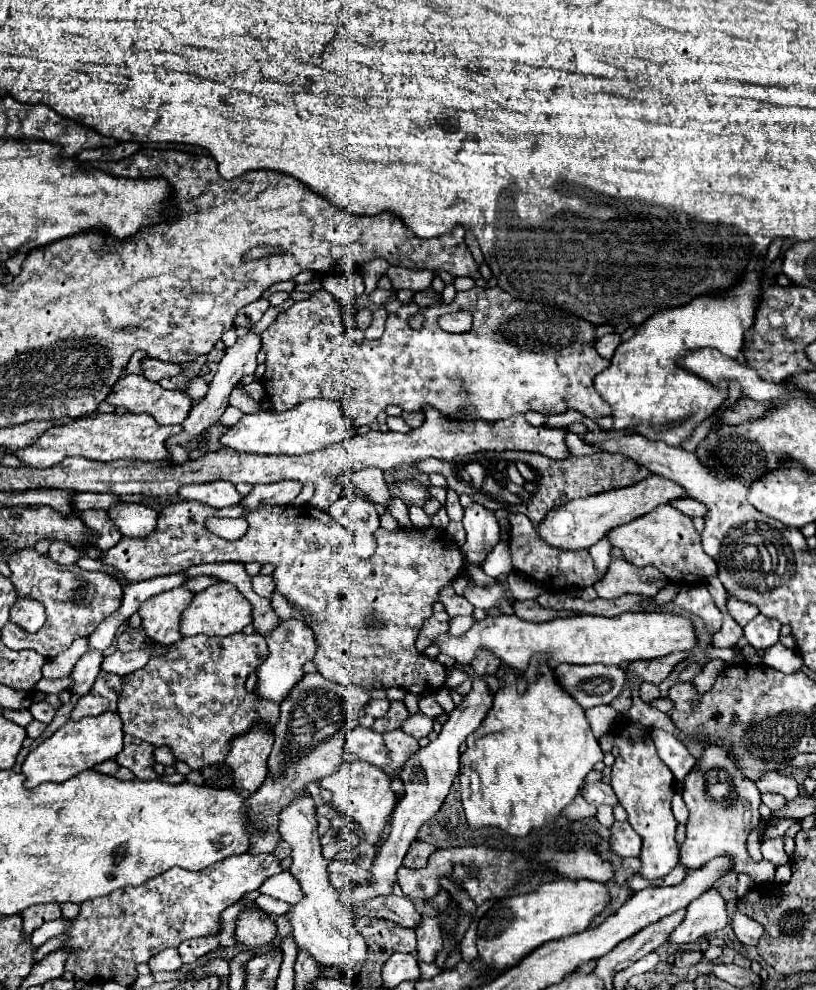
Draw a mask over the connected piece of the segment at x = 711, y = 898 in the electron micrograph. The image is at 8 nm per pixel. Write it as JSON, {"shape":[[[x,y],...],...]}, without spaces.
{"shape":[[[708,889],[706,893],[702,893],[688,905],[686,911],[686,919],[678,929],[674,929],[674,933],[668,939],[670,945],[680,947],[686,943],[694,943],[700,937],[722,931],[728,925],[726,903],[716,889]]]}

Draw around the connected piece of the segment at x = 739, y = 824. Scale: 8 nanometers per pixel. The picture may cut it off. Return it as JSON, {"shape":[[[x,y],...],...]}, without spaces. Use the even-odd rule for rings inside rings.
{"shape":[[[708,745],[702,751],[696,767],[684,779],[682,797],[686,807],[690,809],[690,819],[686,823],[686,841],[680,847],[680,861],[690,871],[702,867],[714,857],[730,857],[734,873],[748,873],[754,883],[774,881],[776,867],[770,861],[756,863],[746,851],[746,837],[760,823],[760,791],[756,789],[754,781],[744,777],[744,773],[736,767],[736,763],[726,755],[722,747]],[[710,791],[718,791],[720,795],[714,799]]]}

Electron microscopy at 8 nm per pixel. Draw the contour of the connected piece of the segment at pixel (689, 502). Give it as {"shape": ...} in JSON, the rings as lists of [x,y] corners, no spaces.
{"shape":[[[686,497],[686,499],[678,499],[678,501],[672,501],[672,507],[676,507],[678,511],[682,511],[682,513],[688,515],[688,517],[704,517],[704,515],[708,513],[706,507],[704,507],[702,503],[698,503],[698,501],[690,499],[690,497]]]}

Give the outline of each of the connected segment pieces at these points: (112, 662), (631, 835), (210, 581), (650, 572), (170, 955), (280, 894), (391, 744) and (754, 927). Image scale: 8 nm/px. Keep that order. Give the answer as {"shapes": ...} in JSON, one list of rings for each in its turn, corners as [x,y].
{"shapes":[[[[138,649],[138,651],[128,651],[128,653],[114,651],[112,655],[104,657],[102,671],[124,677],[124,675],[134,673],[136,669],[144,667],[150,657],[152,657],[152,651],[148,651],[148,649]]],[[[628,821],[614,823],[610,831],[612,831],[610,845],[612,845],[614,853],[618,853],[620,857],[638,857],[640,855],[642,839],[634,833],[634,829],[630,827]]],[[[200,575],[200,577],[192,577],[192,579],[188,579],[188,583],[186,583],[186,587],[190,587],[190,591],[202,591],[202,589],[208,589],[210,585],[216,585],[220,579],[216,579],[216,577],[208,577],[208,575]]],[[[614,559],[594,588],[599,598],[611,600],[628,593],[654,597],[666,583],[668,579],[656,567],[634,567],[628,561]]],[[[166,949],[158,955],[154,955],[154,959],[150,959],[150,969],[152,973],[158,971],[178,971],[182,967],[182,959],[178,955],[178,949]]],[[[282,871],[282,873],[266,879],[266,881],[260,885],[258,891],[264,893],[264,895],[270,895],[270,897],[274,897],[274,899],[286,901],[286,903],[290,903],[290,905],[294,905],[294,903],[298,903],[298,899],[302,899],[302,891],[300,891],[296,879],[294,879],[288,871]]],[[[402,729],[384,733],[384,745],[386,745],[388,753],[390,753],[390,761],[388,761],[388,765],[384,767],[384,771],[386,771],[386,775],[388,775],[390,779],[398,777],[398,775],[402,773],[402,769],[404,769],[406,759],[408,759],[414,751],[420,749],[420,747],[418,747],[418,741],[416,741],[414,737],[410,737],[410,735],[402,733]]],[[[734,909],[734,917],[732,917],[732,929],[738,937],[740,943],[744,945],[756,945],[764,933],[764,927],[756,921],[752,921],[750,917],[742,915],[738,909]]]]}

